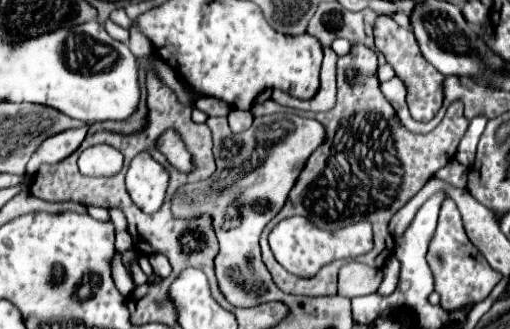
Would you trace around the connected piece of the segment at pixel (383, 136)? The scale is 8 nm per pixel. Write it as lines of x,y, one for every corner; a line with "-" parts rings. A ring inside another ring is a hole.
354,43
350,53
338,59
338,97
336,105
330,111
314,113
324,127
326,139
322,145
310,155
302,175
298,175
282,213
278,213
265,227
260,236
262,259
265,263
276,287
290,293
290,295
306,295
306,297
320,297
320,295
336,295
338,271
344,261
334,261
322,267
314,277
302,279
294,277
292,273
284,271
284,267
274,259
268,243
268,235
275,225
290,215
308,215
318,227
336,229
346,227
356,221
370,221
374,231
374,249
362,257
360,263
370,267
384,267
388,255
394,251
394,237
388,231
388,223
392,215
404,207
438,171
450,161
454,155
458,141
466,133
466,117
462,113
462,101
450,103
446,109
444,119
426,135
410,133
402,127
400,119
394,115
394,109
386,101
380,91
378,81
378,57
372,49
362,43
-
346,141
354,141
354,145
346,145

